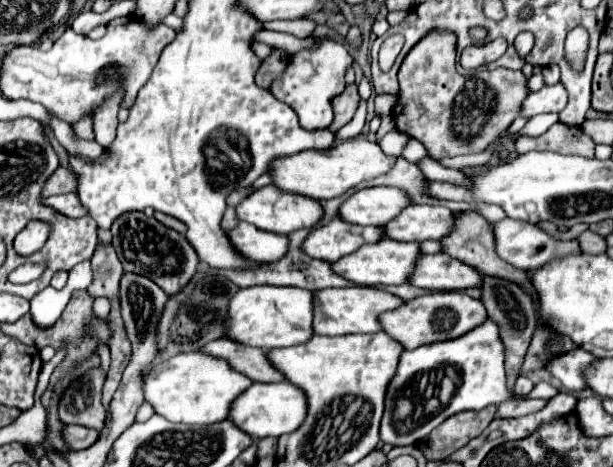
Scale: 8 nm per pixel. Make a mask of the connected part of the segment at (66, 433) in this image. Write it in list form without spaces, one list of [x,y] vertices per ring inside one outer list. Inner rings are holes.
[[[65,426],[61,430],[61,434],[63,434],[63,442],[67,444],[69,450],[83,450],[83,448],[91,446],[99,436],[97,430],[85,428],[85,426]]]

